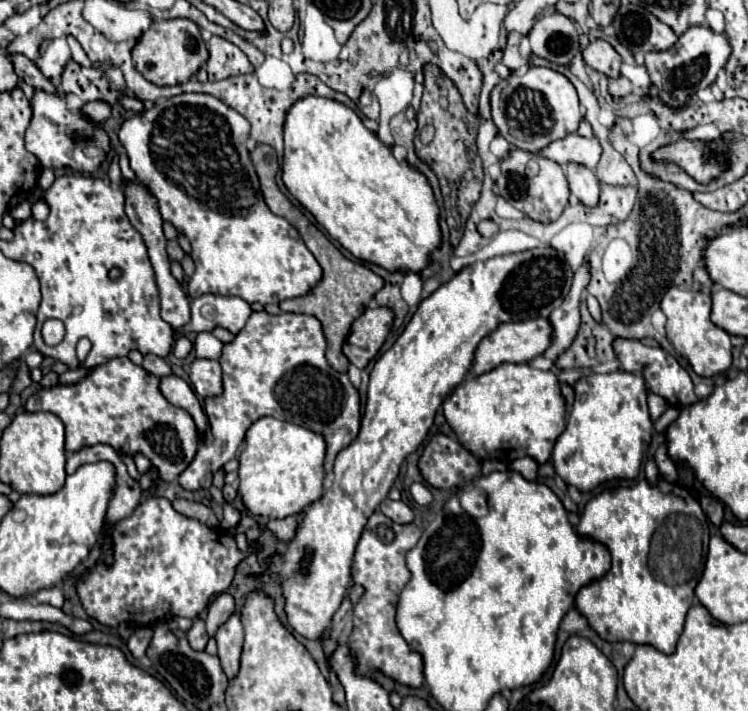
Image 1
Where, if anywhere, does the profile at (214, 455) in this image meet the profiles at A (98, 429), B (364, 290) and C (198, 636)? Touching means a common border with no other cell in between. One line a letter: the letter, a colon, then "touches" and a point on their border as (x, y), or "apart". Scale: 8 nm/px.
A: touches (189, 462)
B: touches (324, 337)
C: apart

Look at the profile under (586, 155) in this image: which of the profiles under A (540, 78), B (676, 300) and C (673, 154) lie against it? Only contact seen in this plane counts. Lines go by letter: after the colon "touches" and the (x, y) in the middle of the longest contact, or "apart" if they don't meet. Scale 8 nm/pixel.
A: touches (556, 140)
B: apart
C: apart

